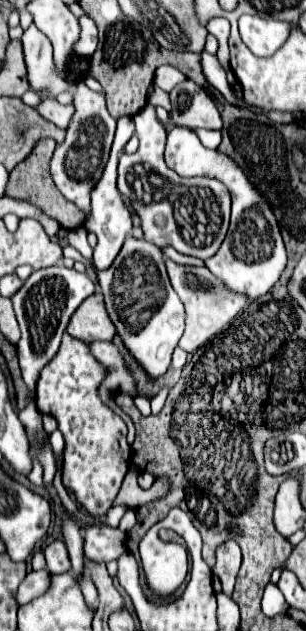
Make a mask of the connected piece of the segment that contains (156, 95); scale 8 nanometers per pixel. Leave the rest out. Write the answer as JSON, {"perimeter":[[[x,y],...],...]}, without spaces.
{"perimeter":[[[151,84],[151,86],[149,86],[147,102],[149,102],[149,104],[153,104],[153,106],[163,106],[163,108],[167,108],[167,110],[169,110],[169,106],[171,106],[167,92],[163,92],[163,90],[161,90],[161,88],[157,88],[155,84]]]}

